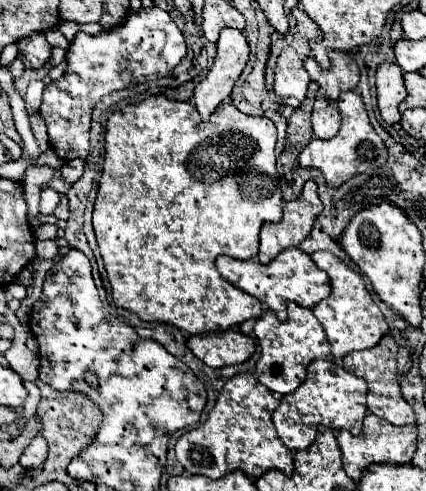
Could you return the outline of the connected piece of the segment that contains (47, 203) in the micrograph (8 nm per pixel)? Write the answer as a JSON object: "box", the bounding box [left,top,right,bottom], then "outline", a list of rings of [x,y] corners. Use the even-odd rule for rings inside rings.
{"box":[40,187,60,215],"outline":[[[50,187],[42,189],[42,199],[40,199],[40,213],[42,215],[52,215],[54,209],[58,207],[58,203],[60,203],[60,195],[54,189],[50,189]]]}

